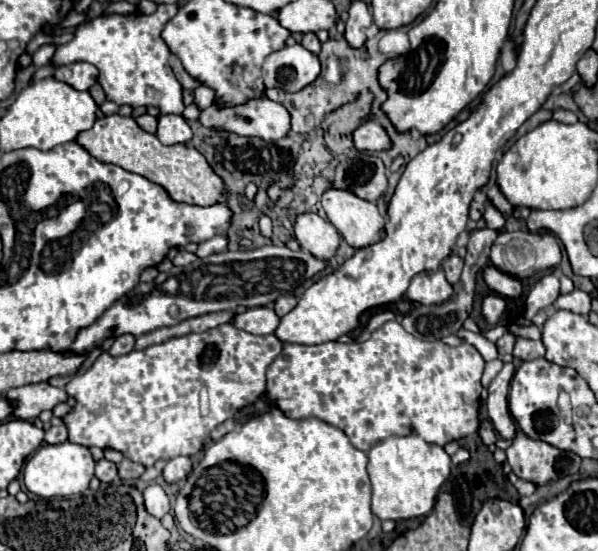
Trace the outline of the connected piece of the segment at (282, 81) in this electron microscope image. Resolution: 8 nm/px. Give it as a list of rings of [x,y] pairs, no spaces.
[[[302,44],[284,46],[272,52],[262,68],[266,88],[278,88],[284,92],[298,92],[312,84],[320,74],[318,56],[308,52]]]

